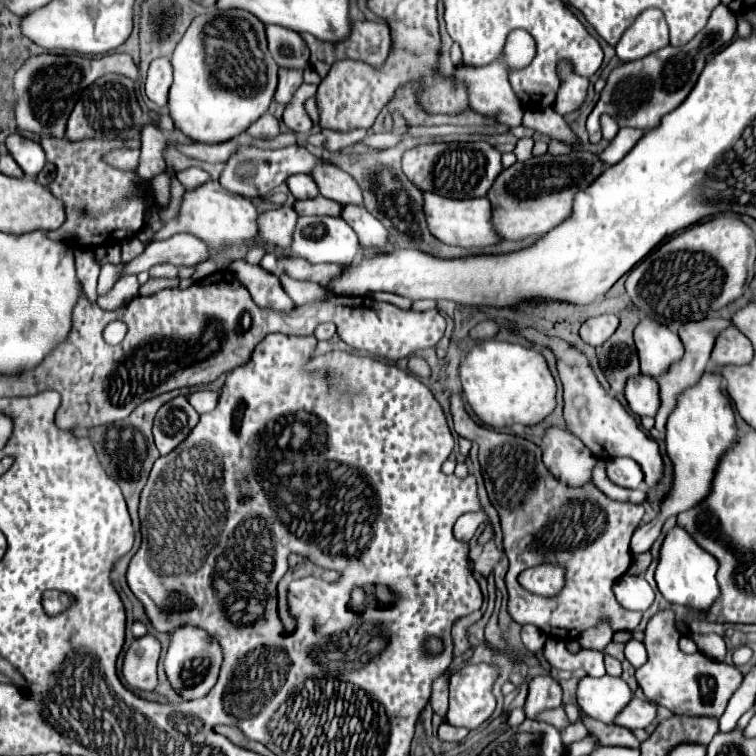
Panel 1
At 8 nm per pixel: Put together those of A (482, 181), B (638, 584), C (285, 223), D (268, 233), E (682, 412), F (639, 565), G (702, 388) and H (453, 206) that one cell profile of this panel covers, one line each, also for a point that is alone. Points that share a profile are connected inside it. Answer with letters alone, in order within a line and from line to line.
A
B
C D
E G
F
H

